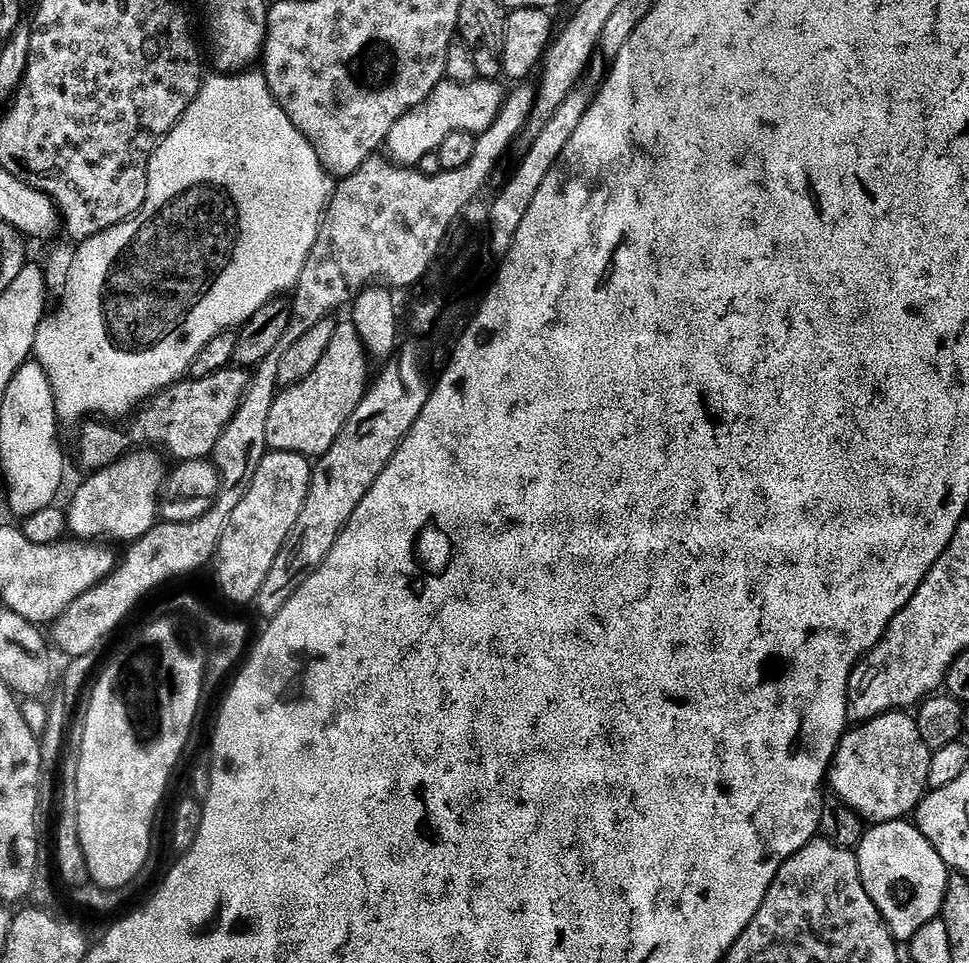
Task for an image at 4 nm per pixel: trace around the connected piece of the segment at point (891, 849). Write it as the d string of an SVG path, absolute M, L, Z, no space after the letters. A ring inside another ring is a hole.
M903 819L892 820L888 824L872 824L865 831L862 842L855 849L855 854L862 882L866 886L866 894L870 894L874 906L878 906L878 910L884 915L888 929L897 941L912 941L914 934L918 934L918 930L922 930L926 922L937 919L943 913L950 869L938 854L938 850L930 846L930 842L921 834L915 823Z

